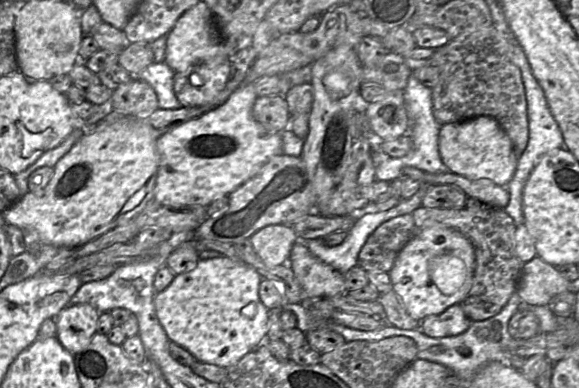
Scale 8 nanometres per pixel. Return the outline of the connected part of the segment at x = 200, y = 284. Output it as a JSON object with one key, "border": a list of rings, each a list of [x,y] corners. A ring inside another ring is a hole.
{"border":[[[228,257],[200,259],[194,269],[177,274],[166,289],[155,294],[156,315],[168,338],[188,350],[197,361],[221,367],[233,366],[267,339],[269,310],[259,297],[262,279],[244,261],[234,261]]]}

